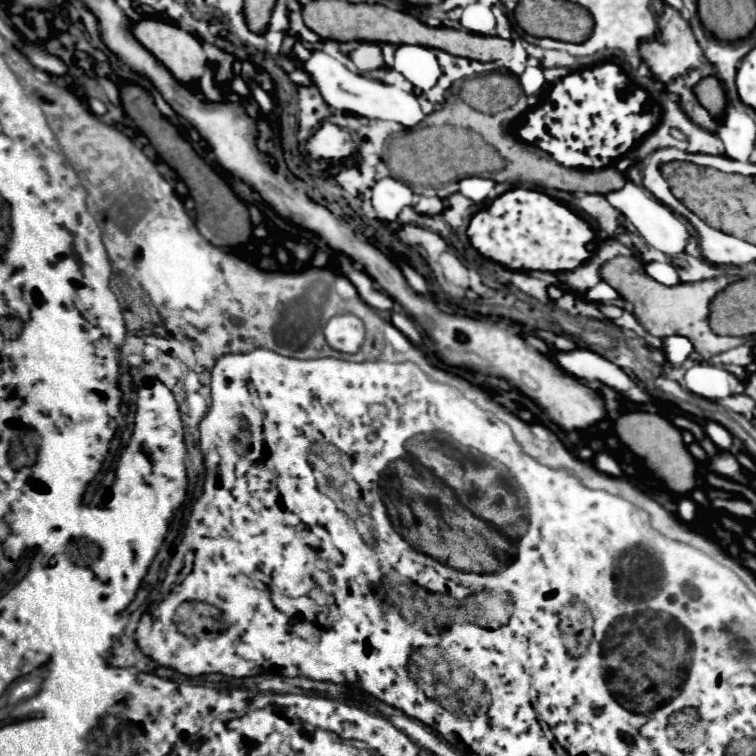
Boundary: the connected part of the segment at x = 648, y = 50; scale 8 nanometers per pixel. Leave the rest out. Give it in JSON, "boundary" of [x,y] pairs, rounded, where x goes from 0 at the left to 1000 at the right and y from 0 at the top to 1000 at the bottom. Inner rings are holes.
{"boundary":[[[876,8],[868,13],[870,21],[873,21],[873,29],[870,29],[870,48],[868,53],[852,53],[847,58],[847,71],[849,71],[849,79],[852,85],[862,93],[862,98],[870,103],[873,98],[873,106],[878,106],[878,111],[886,111],[897,103],[905,103],[910,106],[918,93],[923,93],[934,77],[931,77],[931,69],[921,53],[921,48],[915,45],[915,37],[913,32],[902,24],[902,19],[897,13],[892,13],[889,8]]]}

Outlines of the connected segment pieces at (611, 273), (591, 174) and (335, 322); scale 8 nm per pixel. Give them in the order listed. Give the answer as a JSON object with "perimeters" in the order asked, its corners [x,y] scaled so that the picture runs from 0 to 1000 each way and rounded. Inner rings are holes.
{"perimeters":[[[[817,339],[807,347],[802,347],[794,354],[796,370],[804,373],[807,378],[812,378],[820,392],[825,397],[831,397],[839,405],[839,418],[844,421],[844,426],[865,444],[889,444],[889,442],[899,442],[915,450],[918,463],[923,468],[929,468],[931,476],[968,463],[974,458],[981,458],[987,452],[987,447],[974,447],[974,444],[950,444],[942,439],[937,418],[939,418],[939,402],[947,394],[947,389],[952,389],[955,384],[963,381],[963,376],[976,373],[976,365],[950,365],[942,370],[929,370],[929,373],[913,373],[913,376],[897,376],[897,378],[878,378],[873,373],[868,373],[865,368],[860,368],[852,357],[852,347],[841,339]]],[[[688,127],[685,138],[669,148],[661,151],[643,151],[643,175],[638,177],[638,183],[653,193],[661,206],[669,212],[669,222],[664,228],[653,228],[648,230],[651,238],[656,241],[667,241],[667,243],[688,243],[688,241],[704,241],[704,243],[714,243],[720,249],[735,249],[735,251],[749,251],[749,254],[780,254],[780,257],[804,257],[812,251],[825,249],[825,243],[831,241],[825,228],[817,228],[815,222],[794,222],[794,225],[759,225],[759,222],[749,222],[743,217],[738,217],[733,209],[720,206],[714,198],[709,198],[706,193],[696,190],[685,175],[680,172],[677,161],[693,148],[698,146],[698,132],[696,127]]],[[[447,415],[431,429],[429,444],[442,463],[471,468],[481,450],[481,429],[468,415]]]]}

